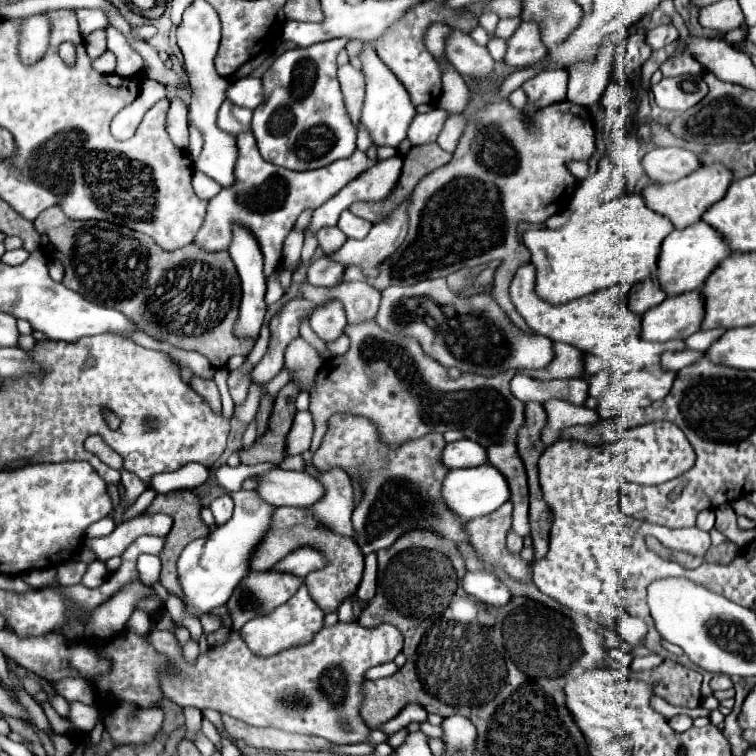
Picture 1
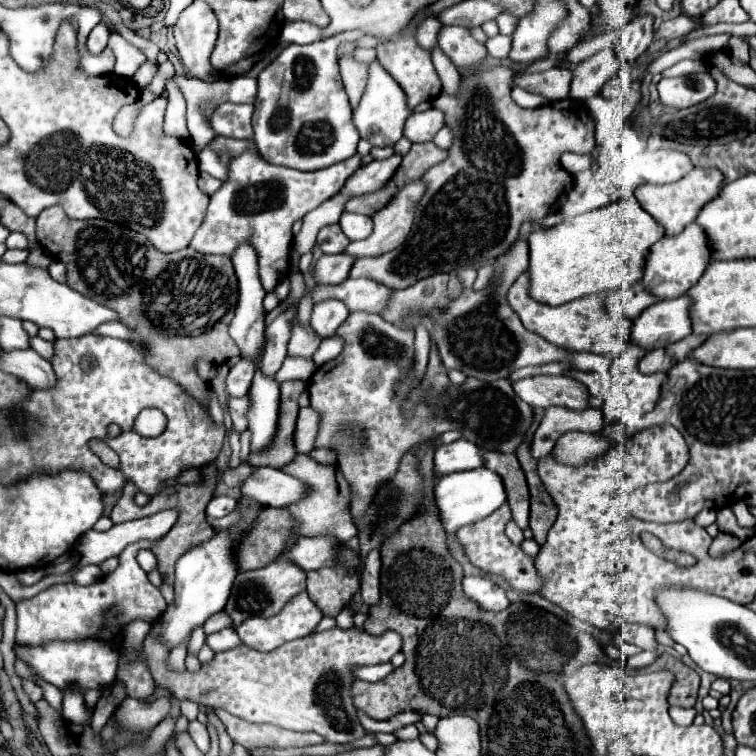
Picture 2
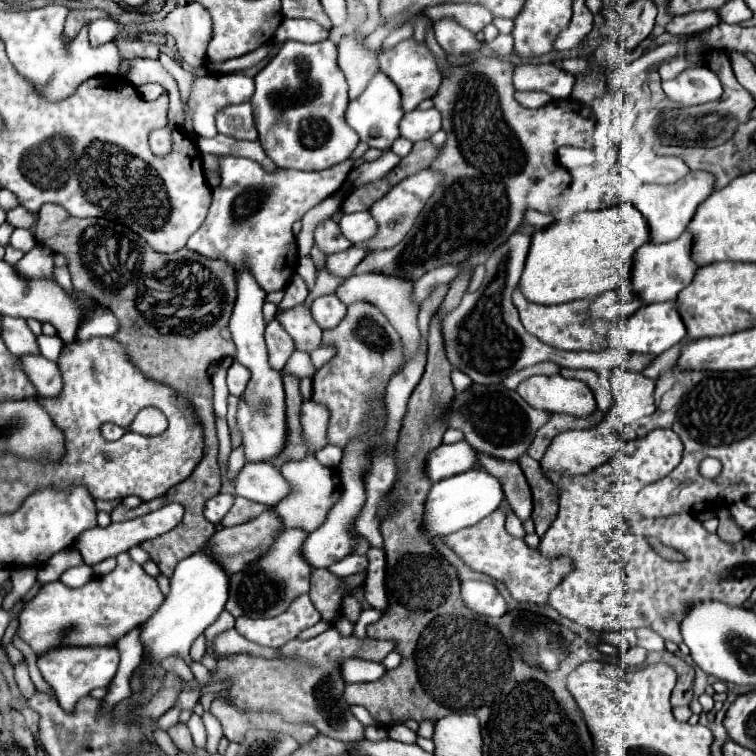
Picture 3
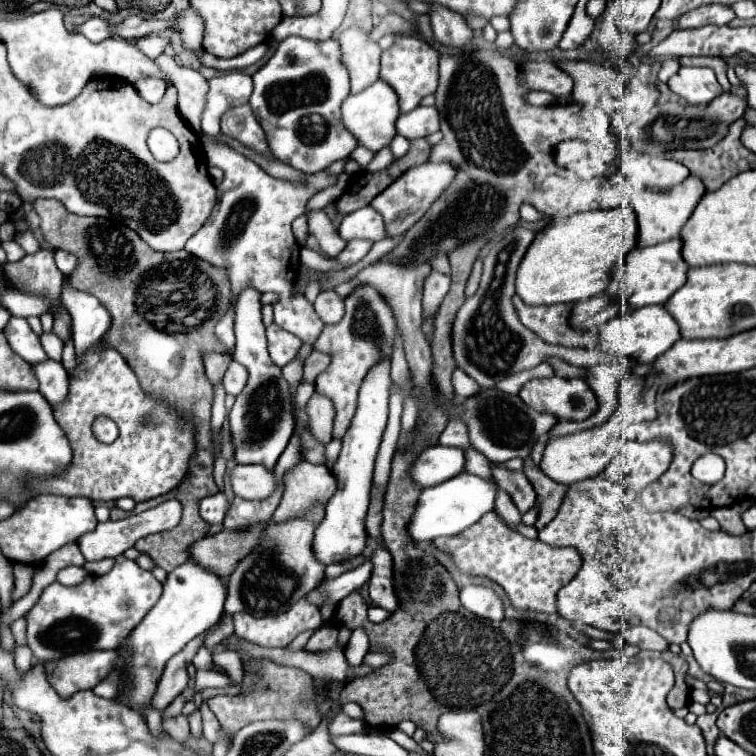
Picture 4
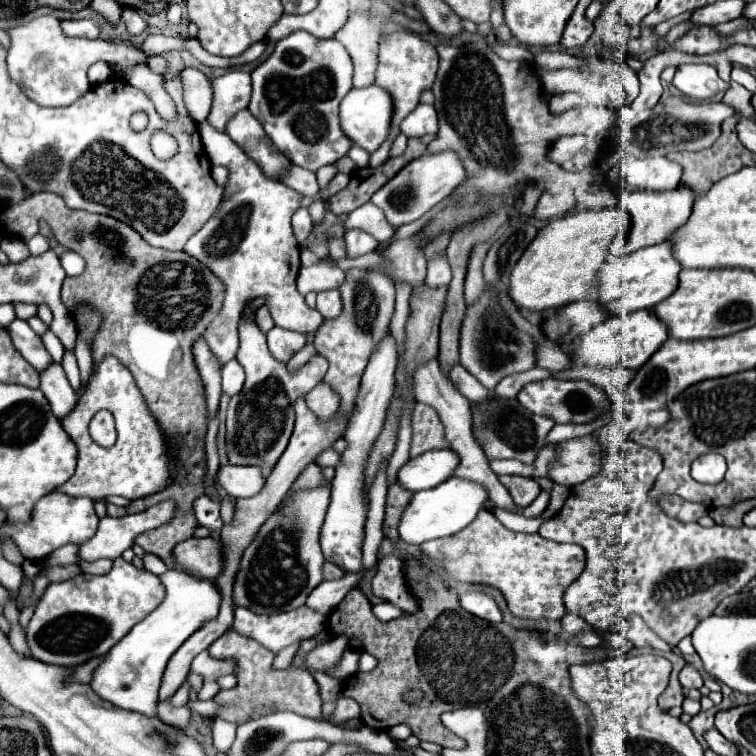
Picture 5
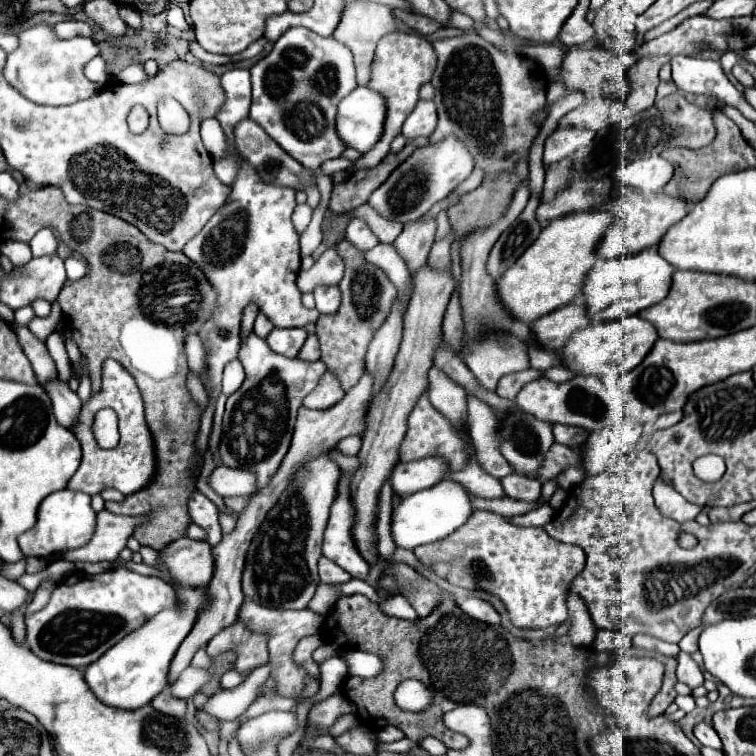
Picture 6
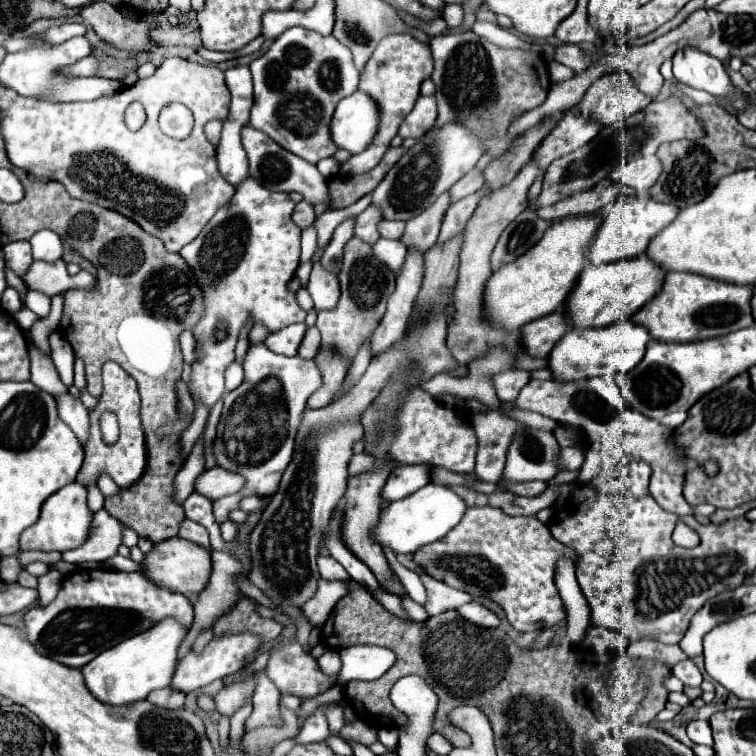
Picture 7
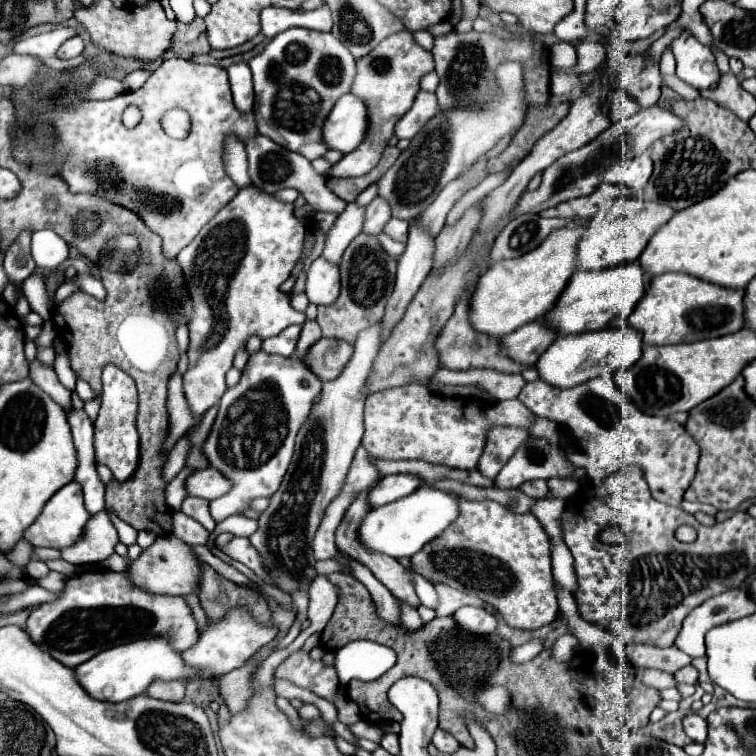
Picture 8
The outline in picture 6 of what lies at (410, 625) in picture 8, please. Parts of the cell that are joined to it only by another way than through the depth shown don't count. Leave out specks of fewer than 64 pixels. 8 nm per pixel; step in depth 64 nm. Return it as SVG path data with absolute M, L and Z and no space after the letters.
M350 580L350 582L346 582L346 584L338 584L336 588L340 588L340 592L344 594L344 596L350 596L350 594L364 594L364 596L368 596L372 602L376 602L376 604L380 604L380 602L384 602L386 598L380 598L380 594L376 592L376 588L372 588L372 586L368 586L364 580Z

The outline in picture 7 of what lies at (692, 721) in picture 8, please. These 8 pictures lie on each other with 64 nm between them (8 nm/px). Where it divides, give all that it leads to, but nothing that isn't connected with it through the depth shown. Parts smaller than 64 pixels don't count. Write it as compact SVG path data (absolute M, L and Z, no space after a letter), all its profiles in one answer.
M692 720L692 722L688 722L686 730L688 730L688 736L694 744L712 746L712 742L714 742L712 740L712 730L710 730L710 724L706 720Z

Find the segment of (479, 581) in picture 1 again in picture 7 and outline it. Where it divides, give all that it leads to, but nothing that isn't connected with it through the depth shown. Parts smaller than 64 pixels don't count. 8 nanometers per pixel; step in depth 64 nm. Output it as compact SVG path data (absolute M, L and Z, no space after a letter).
M468 602L468 604L460 606L458 612L466 620L472 620L474 624L480 624L480 626L486 626L486 628L496 628L498 622L500 622L498 616L492 610L488 610L486 606L482 606L478 602Z

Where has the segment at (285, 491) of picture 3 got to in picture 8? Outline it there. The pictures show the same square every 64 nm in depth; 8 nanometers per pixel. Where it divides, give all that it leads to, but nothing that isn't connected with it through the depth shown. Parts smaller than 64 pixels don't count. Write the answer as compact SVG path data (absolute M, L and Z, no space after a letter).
M206 468L206 470L196 470L188 480L186 480L186 490L190 496L200 496L206 500L216 500L218 496L224 496L232 488L232 482L218 472L216 468Z

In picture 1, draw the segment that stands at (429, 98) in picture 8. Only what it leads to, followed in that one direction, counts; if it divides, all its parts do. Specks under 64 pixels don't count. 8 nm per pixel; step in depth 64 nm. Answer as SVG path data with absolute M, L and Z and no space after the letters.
M434 108L432 112L428 114L418 114L410 128L408 128L408 140L414 144L414 146L420 146L420 144L430 144L430 142L436 142L444 122L446 122L448 114L440 108Z

